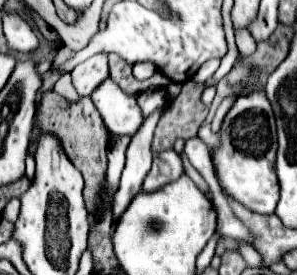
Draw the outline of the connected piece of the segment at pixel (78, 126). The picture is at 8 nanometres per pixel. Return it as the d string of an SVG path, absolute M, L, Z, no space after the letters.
M43 91L41 101L37 105L35 113L35 125L41 133L53 133L73 165L81 171L85 179L85 205L87 211L93 213L99 201L99 191L103 189L103 181L107 175L107 151L111 145L111 133L105 129L105 123L101 121L101 115L97 113L97 107L93 105L91 97L81 97L77 103L67 103L59 93L55 91Z

